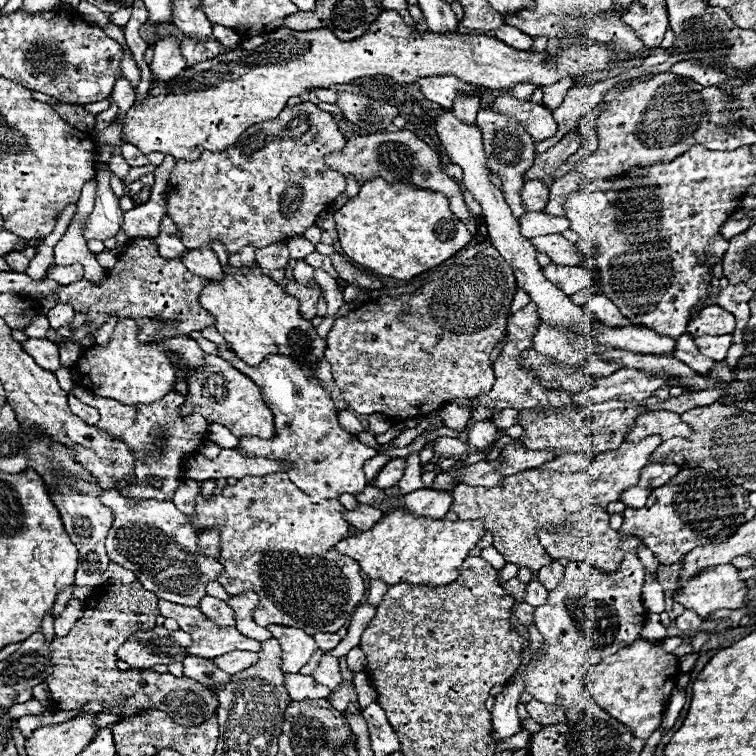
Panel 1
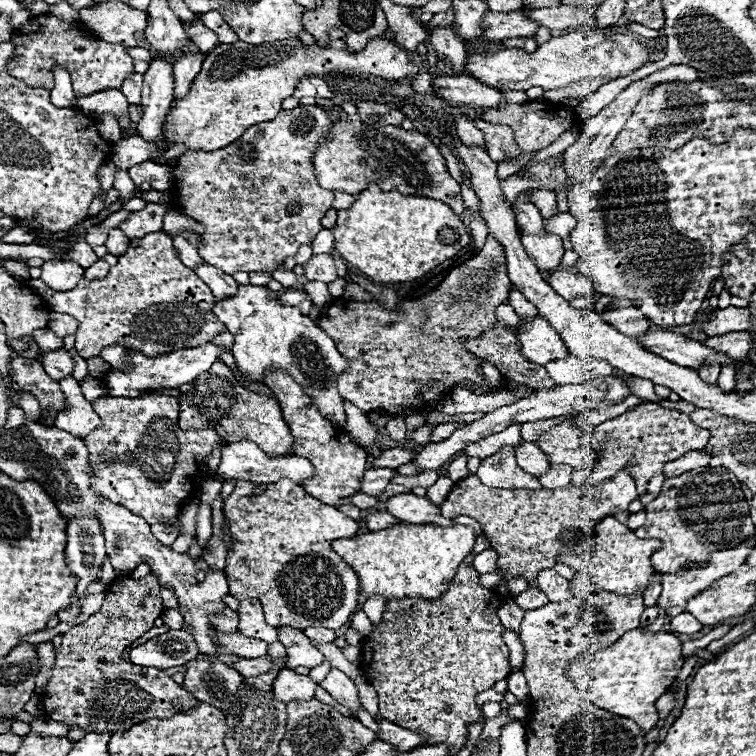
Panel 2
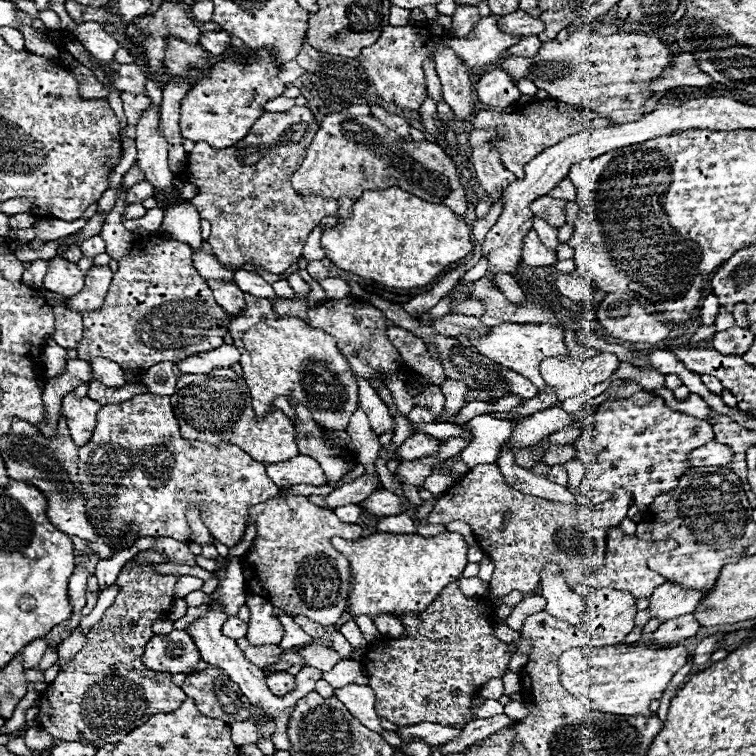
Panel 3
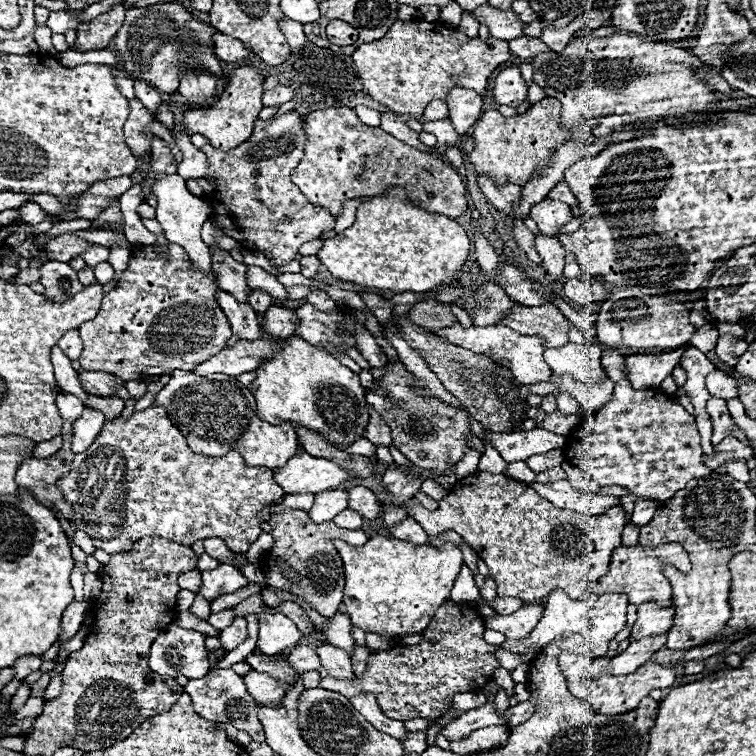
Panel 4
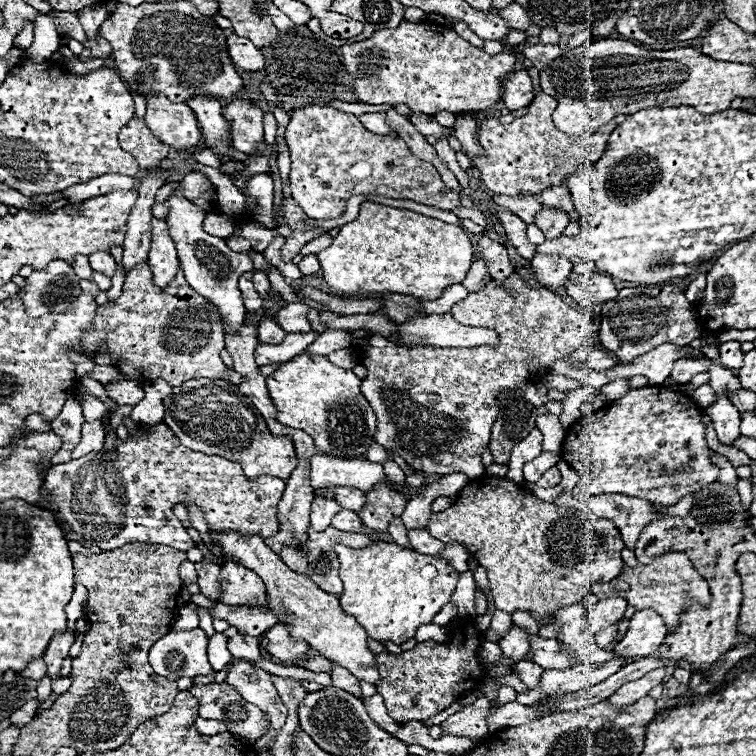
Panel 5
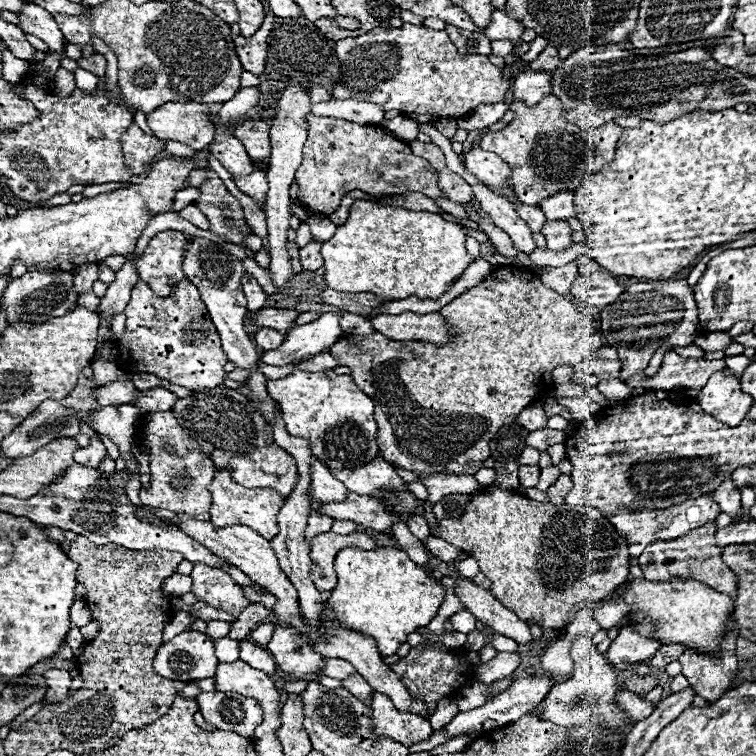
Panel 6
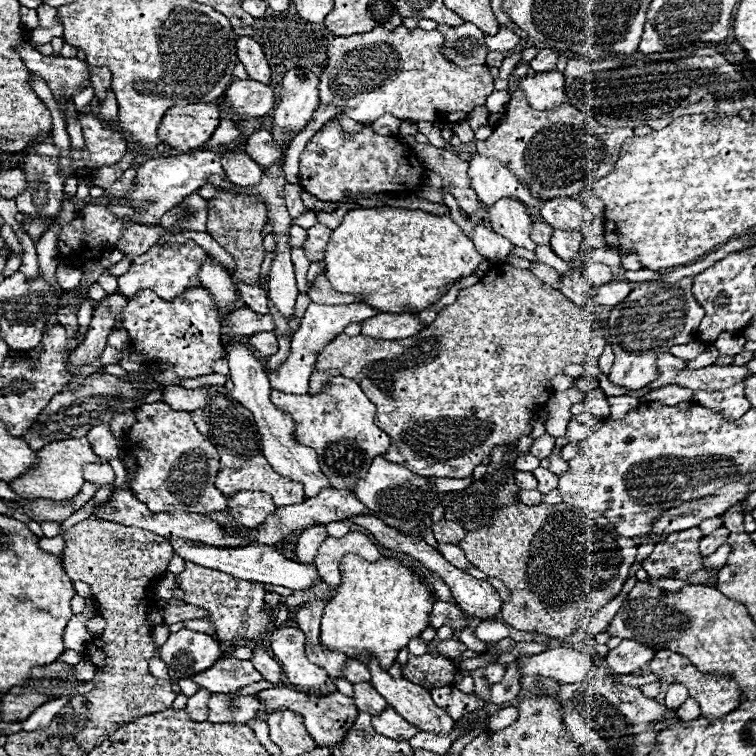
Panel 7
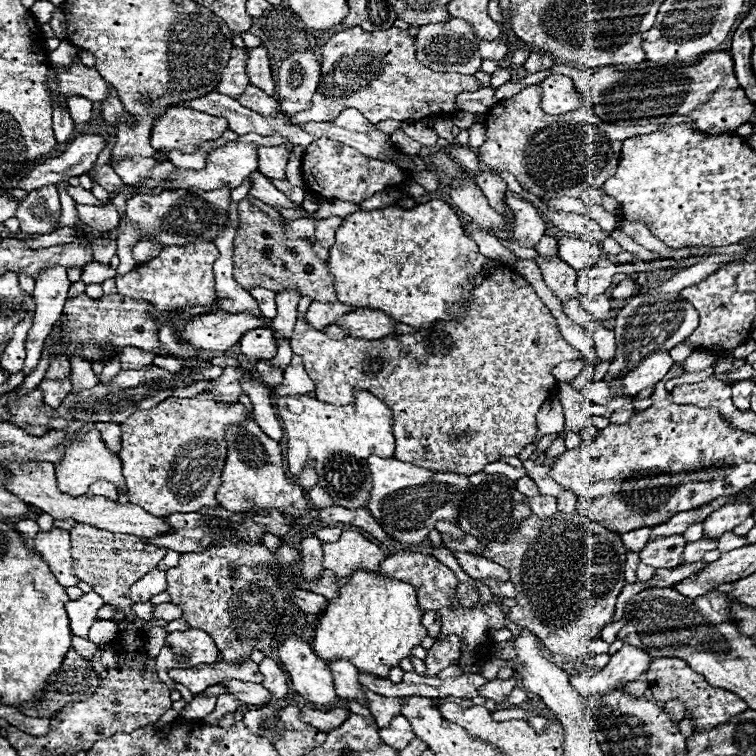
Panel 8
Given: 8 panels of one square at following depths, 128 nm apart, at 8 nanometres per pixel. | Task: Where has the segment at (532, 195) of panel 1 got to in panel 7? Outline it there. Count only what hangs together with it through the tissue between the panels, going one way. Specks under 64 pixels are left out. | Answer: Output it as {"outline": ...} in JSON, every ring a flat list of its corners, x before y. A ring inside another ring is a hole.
{"outline":[[554,230,552,232,552,250,566,262,574,262,580,256,582,234,578,230]]}

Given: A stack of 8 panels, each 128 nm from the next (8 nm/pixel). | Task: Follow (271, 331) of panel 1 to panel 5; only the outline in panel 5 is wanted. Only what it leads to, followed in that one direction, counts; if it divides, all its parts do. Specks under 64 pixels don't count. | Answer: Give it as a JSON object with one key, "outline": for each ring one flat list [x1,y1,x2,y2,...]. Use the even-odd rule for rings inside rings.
{"outline":[[254,272,254,286,256,286,256,292,266,300,268,290,270,290,270,282,268,282,268,276,264,272],[310,352,278,364,274,374,266,378,268,394,276,406,276,420,284,426,304,430,314,438,322,454,332,454,334,458,362,458,374,440,376,416,362,396,360,384,362,380,354,372,334,366,326,356]]}

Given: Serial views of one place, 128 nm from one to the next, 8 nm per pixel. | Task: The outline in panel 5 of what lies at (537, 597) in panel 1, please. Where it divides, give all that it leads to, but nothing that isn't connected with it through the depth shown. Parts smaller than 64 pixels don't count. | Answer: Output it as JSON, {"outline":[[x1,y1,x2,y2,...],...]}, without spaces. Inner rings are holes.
{"outline":[[512,624,512,628,508,630,508,634,498,644,500,644,504,656,508,656,512,660,520,660,528,652,528,638,530,636,532,634,526,628]]}

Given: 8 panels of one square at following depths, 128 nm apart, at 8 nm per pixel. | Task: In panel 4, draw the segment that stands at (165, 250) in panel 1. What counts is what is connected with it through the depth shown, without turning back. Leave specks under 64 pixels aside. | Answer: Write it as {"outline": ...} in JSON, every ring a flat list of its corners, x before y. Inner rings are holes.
{"outline":[[212,248,212,274,220,290,230,292,240,302,246,302,248,298,248,286,246,286,246,270,248,266,236,262,226,250]]}

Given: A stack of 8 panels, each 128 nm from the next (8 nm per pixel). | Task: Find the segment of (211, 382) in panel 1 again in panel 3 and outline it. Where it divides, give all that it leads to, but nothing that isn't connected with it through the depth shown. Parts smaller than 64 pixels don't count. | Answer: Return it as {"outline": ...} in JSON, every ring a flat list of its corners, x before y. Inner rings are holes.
{"outline":[[230,368,212,370,210,374,184,374,178,378,176,392,170,396,180,424,182,438,208,444,230,442,248,452,256,462,284,462,298,456,296,428,282,410,268,410,264,418,256,416,250,404,246,382]]}

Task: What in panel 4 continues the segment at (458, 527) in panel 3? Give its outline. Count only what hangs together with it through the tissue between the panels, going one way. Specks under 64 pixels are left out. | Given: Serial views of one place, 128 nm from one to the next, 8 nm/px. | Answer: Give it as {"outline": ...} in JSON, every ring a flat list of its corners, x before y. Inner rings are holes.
{"outline":[[462,540,462,544,460,544,460,548,462,548,462,552,464,552,464,562,466,562,466,566,476,574,478,570,476,570,476,554,474,554,474,550,468,546,468,542,464,542]]}

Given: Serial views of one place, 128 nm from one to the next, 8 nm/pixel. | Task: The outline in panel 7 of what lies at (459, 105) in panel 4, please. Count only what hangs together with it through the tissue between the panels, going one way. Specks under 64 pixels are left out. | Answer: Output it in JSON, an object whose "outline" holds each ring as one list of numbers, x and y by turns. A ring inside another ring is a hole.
{"outline":[[476,154,470,160,468,176,472,180,472,188,486,206,496,204,500,198,518,198,526,206,537,208,544,204,543,200,532,198,528,190,520,186,516,176,496,158]]}

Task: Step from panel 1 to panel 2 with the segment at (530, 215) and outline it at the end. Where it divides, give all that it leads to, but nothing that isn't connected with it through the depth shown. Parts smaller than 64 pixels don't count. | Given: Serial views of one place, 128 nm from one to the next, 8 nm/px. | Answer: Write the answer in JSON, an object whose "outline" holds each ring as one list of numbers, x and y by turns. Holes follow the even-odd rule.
{"outline":[[560,212,560,214,544,220,546,232,558,234,560,238,566,238,574,230,574,226,576,226,576,222,574,222,574,218,568,212]]}

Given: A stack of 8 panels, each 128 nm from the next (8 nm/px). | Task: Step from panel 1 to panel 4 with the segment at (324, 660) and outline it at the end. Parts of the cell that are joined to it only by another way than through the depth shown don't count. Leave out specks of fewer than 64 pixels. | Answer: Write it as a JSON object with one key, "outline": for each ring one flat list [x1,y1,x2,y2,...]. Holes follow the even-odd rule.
{"outline":[[358,694,358,696,352,696,350,702,376,730,380,730,384,734,392,734,394,738,400,738,400,740,406,736,406,730,404,730,402,722,390,720,390,718,386,718,382,714,382,710,376,704,376,696,372,696,372,694]]}

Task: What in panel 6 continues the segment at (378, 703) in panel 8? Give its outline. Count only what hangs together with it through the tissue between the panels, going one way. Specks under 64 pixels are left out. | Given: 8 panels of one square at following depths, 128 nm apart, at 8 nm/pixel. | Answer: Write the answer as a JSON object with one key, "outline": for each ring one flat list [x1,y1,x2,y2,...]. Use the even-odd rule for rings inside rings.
{"outline":[[350,674,348,678,342,680,342,688,346,688,348,692,352,692,356,698,360,698,362,702,370,698,372,688,366,684,366,680,360,674]]}

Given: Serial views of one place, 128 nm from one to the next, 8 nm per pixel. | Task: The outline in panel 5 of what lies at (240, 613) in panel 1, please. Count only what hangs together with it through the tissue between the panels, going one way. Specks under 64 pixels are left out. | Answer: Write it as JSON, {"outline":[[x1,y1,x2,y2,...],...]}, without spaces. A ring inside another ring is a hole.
{"outline":[[276,624,268,628,264,636,268,638,266,650,282,664,298,664,308,658,310,646,306,642,290,638,290,630,284,624]]}

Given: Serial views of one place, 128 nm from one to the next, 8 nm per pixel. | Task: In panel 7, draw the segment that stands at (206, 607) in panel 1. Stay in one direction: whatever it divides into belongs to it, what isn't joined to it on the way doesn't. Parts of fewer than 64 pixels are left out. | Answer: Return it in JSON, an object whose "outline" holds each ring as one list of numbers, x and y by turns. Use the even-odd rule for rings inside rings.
{"outline":[[254,648,254,650,252,650,252,658,250,658,250,662,252,662,254,668,264,676,264,680,268,680,268,682,280,682,280,674,282,674,282,670,280,670,278,662,276,662,266,650]]}

